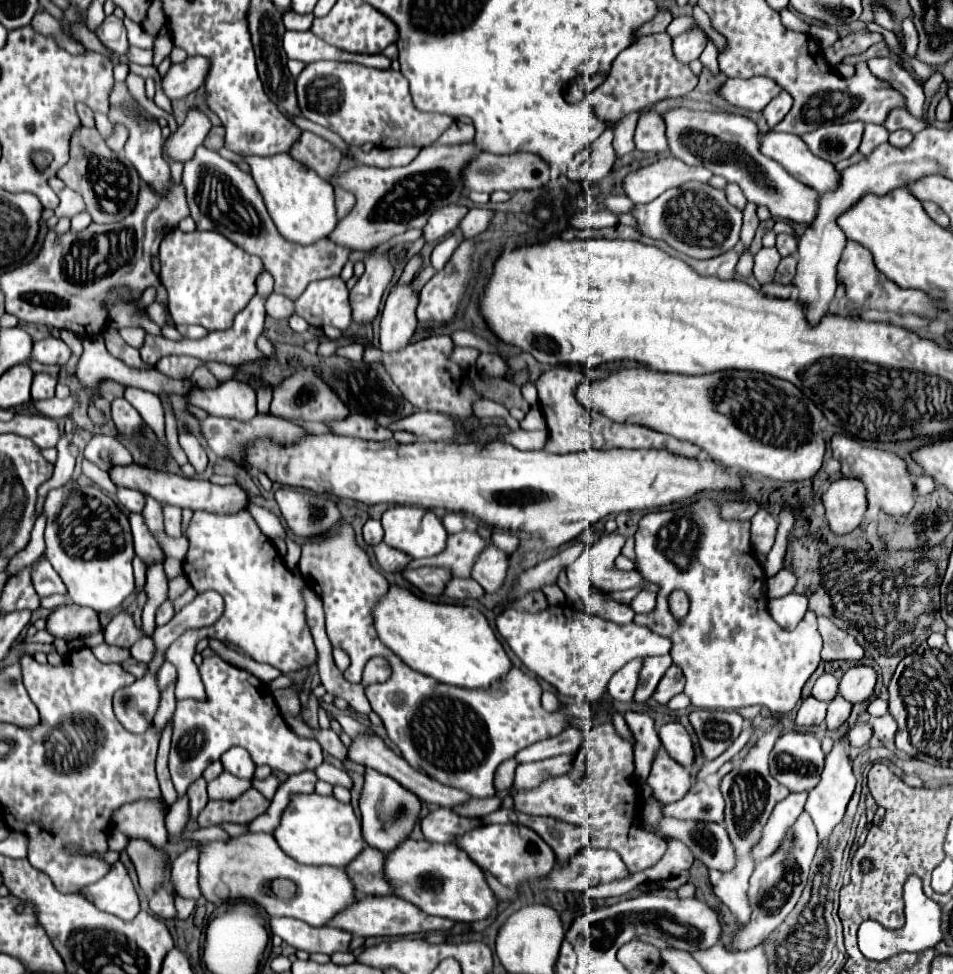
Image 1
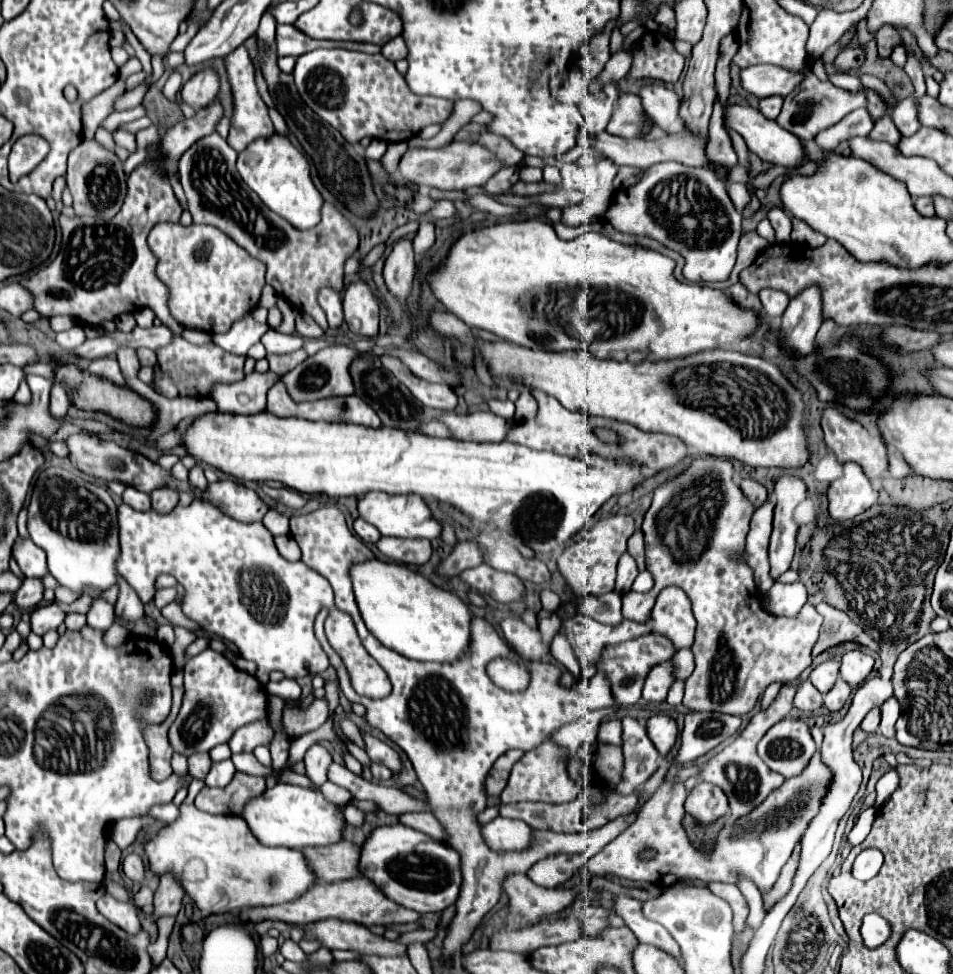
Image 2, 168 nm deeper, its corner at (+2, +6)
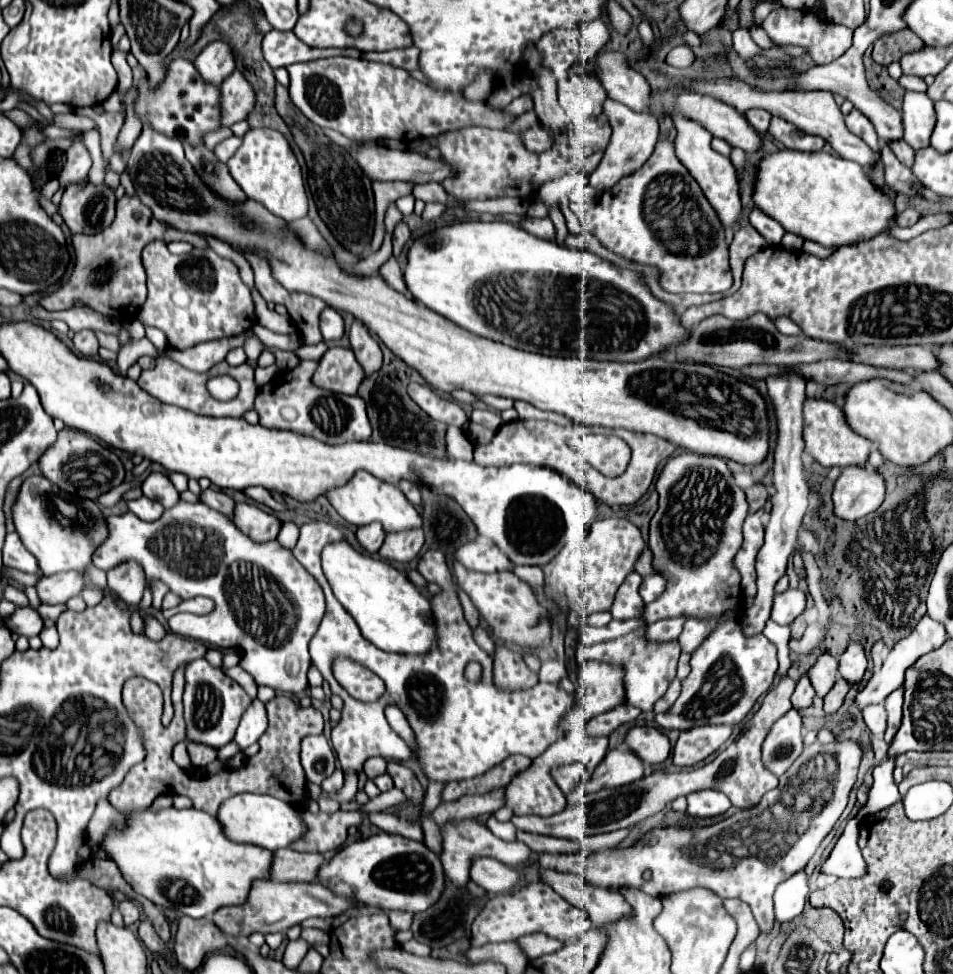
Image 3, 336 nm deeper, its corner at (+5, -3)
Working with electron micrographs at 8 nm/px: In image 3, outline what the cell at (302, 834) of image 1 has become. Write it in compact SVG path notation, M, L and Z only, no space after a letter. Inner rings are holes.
M237 794L225 800L219 806L217 820L219 824L223 824L223 832L227 832L229 840L255 844L267 850L287 848L291 842L299 840L307 830L299 812L291 808L291 804L273 796L261 796L261 794Z

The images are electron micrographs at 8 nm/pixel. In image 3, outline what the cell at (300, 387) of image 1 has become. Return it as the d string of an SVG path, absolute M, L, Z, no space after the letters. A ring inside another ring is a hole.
M329 348L319 360L319 368L313 374L313 382L319 388L327 388L341 394L357 394L361 380L365 378L363 368L355 360L349 348Z

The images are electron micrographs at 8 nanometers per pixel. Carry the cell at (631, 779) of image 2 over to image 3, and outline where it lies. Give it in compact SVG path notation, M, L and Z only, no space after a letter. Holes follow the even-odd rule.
M621 746L621 748L609 750L607 756L601 760L601 764L591 774L589 782L582 780L579 788L575 790L575 794L565 796L565 798L567 798L567 804L573 806L573 804L581 802L583 796L587 796L585 793L591 794L603 790L603 788L617 788L617 786L635 782L643 776L645 776L643 762L631 750Z

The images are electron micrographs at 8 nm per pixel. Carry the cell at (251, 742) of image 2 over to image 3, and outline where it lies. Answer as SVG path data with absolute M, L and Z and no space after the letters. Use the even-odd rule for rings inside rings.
M255 698L255 700L249 704L247 712L243 712L241 724L239 724L237 734L235 734L235 742L241 746L241 750L245 750L247 746L255 744L265 730L267 730L265 704Z

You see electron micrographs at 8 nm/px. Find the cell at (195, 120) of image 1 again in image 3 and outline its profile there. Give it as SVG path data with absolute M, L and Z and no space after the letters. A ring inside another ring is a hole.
M215 40L201 50L201 54L195 58L195 66L207 82L221 84L225 76L235 70L235 56L227 42Z

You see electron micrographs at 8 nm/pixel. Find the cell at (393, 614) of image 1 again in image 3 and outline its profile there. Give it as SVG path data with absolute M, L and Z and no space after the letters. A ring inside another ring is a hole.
M347 540L327 544L321 552L321 566L323 566L327 582L331 584L331 590L335 594L335 598L355 618L357 626L361 628L361 634L367 640L371 640L375 646L379 646L387 652L403 652L403 654L423 654L423 652L429 652L433 648L435 626L433 626L433 620L431 620L429 598L425 598L407 580L407 576L403 572L395 570L391 564L385 564L383 560L373 560L371 556L357 552Z

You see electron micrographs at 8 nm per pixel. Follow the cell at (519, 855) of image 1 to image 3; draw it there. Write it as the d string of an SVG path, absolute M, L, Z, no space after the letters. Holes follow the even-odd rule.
M489 816L487 828L501 840L515 840L517 834L517 828L511 822L499 822L495 816Z

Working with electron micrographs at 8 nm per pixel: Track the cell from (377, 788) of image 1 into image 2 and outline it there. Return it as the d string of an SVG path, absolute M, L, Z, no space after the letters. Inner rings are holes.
M370 763L370 773L372 773L372 777L376 779L376 781L388 781L388 775L392 775L392 771L388 769L388 767L384 767L384 765L380 765L380 763Z

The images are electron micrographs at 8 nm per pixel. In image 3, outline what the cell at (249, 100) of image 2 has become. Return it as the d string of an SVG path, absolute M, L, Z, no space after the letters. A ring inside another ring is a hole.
M225 138L223 142L219 142L215 148L213 148L213 152L215 152L215 156L219 156L219 160L223 160L223 162L227 162L233 154L235 154L235 150L241 146L241 138Z

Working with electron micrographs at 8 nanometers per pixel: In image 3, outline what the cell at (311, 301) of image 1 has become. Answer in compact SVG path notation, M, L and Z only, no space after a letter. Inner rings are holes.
M323 308L321 316L319 316L319 330L321 330L321 336L325 342L329 340L339 340L345 332L345 326L343 326L343 318L341 314L335 310L335 308Z

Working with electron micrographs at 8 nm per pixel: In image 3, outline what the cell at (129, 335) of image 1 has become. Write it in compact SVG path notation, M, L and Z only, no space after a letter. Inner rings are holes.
M151 242L143 250L143 264L147 270L149 296L139 312L139 320L163 330L169 346L175 350L239 336L255 326L257 316L251 290L243 284L239 268L231 260L215 254L213 248L193 248L189 254L175 256L167 250L165 242Z

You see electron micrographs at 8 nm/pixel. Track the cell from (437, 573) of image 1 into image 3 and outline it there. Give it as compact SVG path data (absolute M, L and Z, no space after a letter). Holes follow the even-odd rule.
M477 538L461 546L457 550L457 560L477 572L503 572L513 568L511 560L487 538Z

